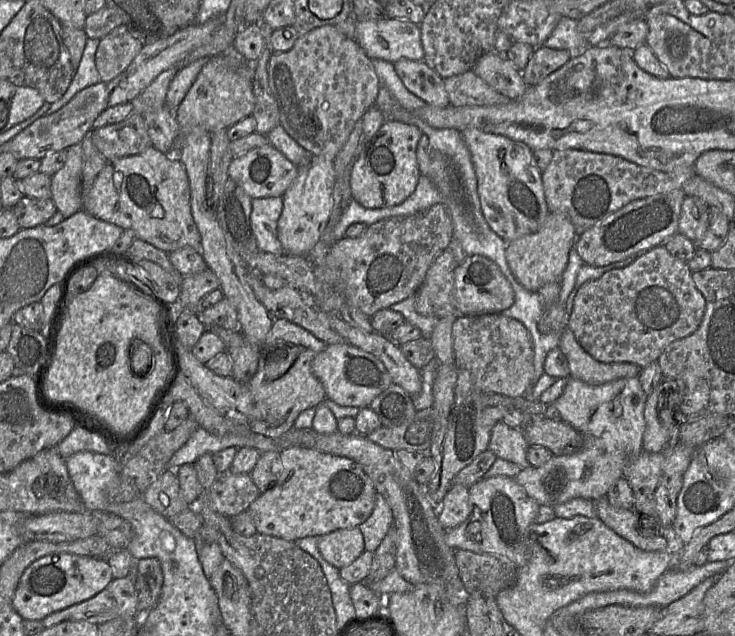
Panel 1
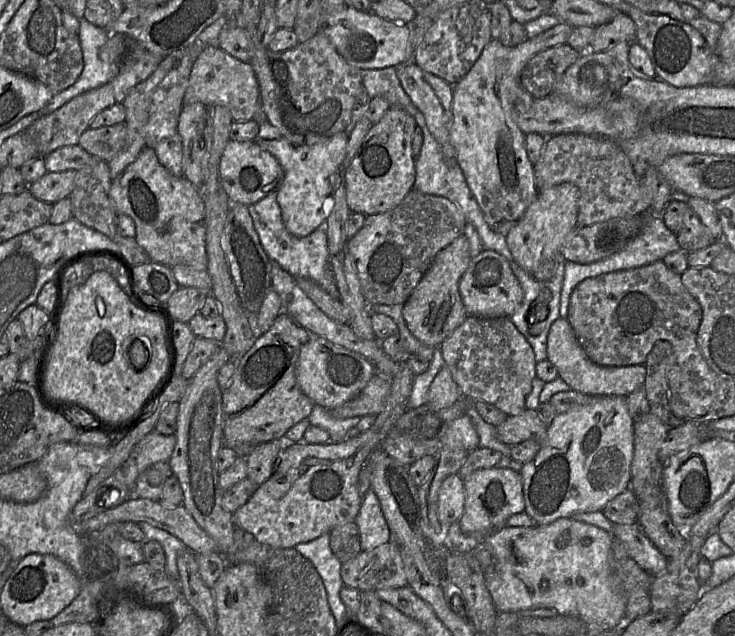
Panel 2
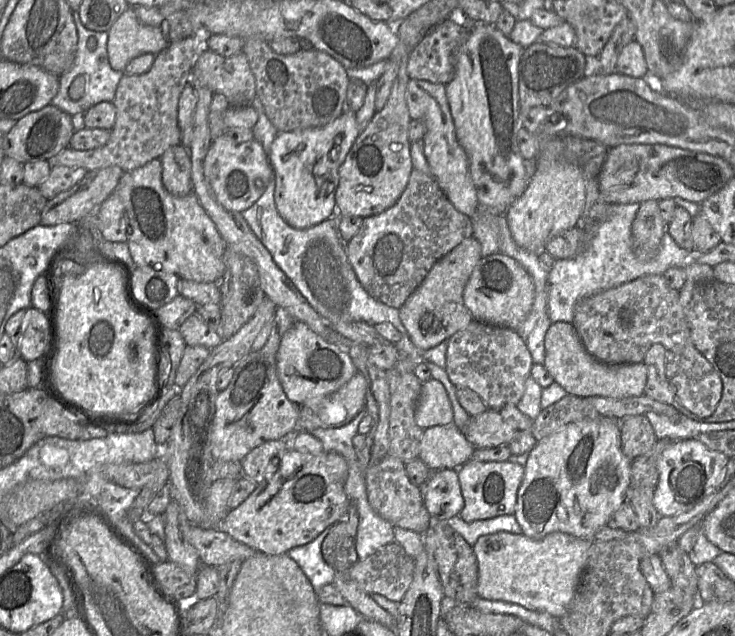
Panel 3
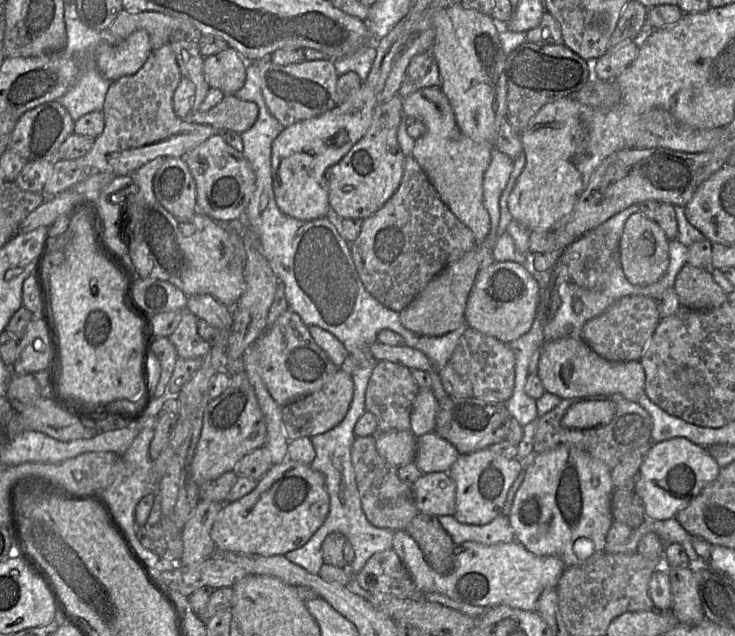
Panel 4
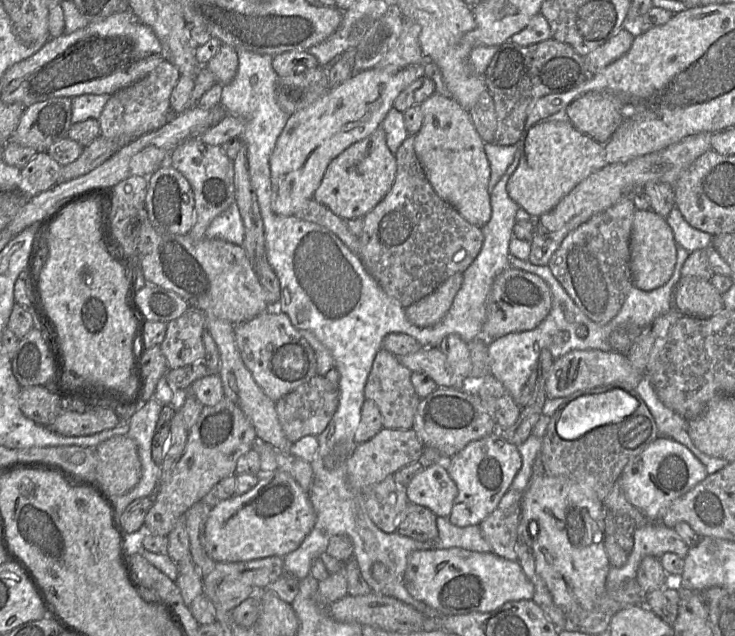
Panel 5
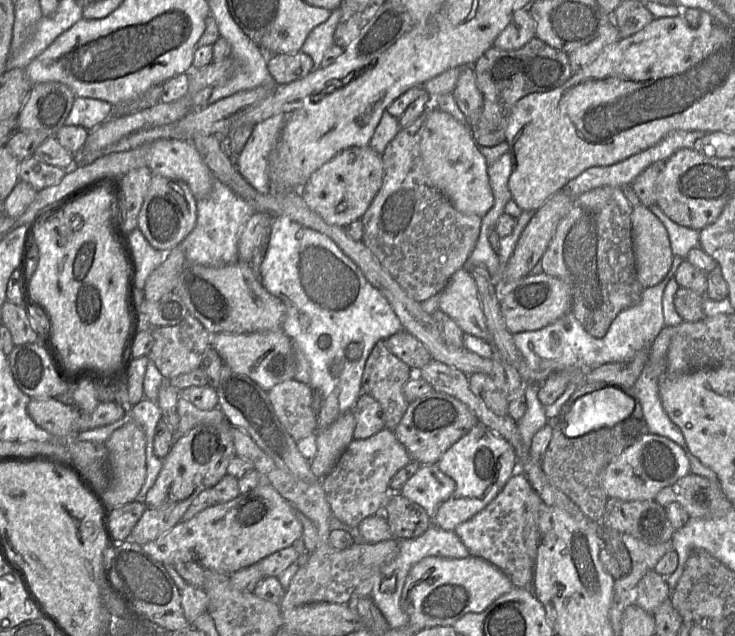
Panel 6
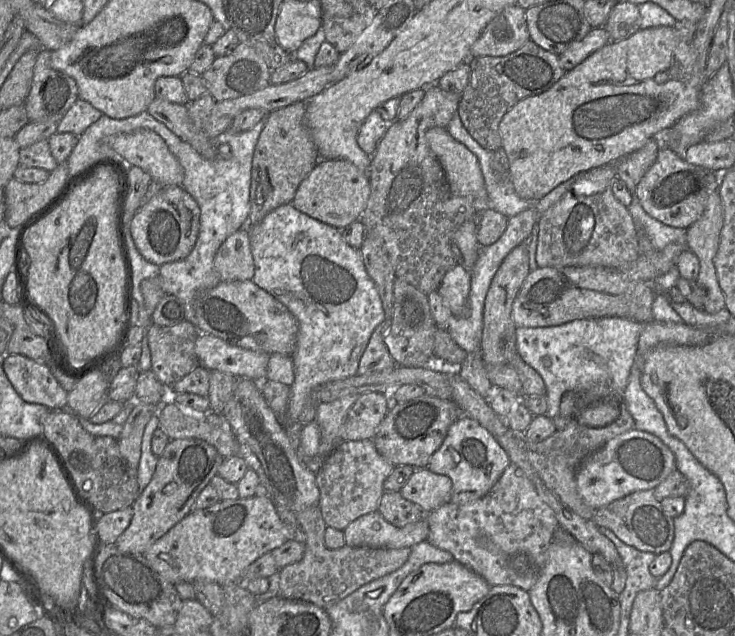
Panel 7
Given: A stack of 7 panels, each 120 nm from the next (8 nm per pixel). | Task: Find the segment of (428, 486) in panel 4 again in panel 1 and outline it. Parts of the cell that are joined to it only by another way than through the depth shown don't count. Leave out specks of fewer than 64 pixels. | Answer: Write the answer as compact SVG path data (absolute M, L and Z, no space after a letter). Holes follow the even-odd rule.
M454 484L445 494L438 509L438 521L445 530L463 523L471 514L469 488Z

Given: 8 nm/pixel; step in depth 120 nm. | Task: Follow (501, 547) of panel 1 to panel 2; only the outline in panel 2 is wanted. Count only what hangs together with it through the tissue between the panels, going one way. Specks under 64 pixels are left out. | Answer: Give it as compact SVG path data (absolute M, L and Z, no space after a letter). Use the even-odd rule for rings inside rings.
M493 467L481 469L463 480L465 488L465 508L459 521L465 534L491 534L506 525L507 519L525 510L523 481L520 472L509 468Z

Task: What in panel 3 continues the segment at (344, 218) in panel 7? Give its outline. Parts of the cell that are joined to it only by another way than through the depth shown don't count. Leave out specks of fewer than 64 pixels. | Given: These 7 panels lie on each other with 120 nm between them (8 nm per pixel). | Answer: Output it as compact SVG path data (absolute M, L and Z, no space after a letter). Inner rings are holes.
M409 56L402 57L391 93L381 111L374 114L361 131L338 169L336 189L336 215L362 218L378 215L392 207L404 192L413 169L410 156L409 124L412 120L406 104L409 81Z

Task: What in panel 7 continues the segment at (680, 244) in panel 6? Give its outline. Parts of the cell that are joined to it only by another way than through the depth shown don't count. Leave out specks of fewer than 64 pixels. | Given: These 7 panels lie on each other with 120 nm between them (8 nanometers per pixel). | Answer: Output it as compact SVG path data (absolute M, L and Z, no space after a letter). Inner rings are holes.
M636 200L627 209L636 228L645 230L656 250L662 250L671 243L686 244L686 229L671 227L654 219Z

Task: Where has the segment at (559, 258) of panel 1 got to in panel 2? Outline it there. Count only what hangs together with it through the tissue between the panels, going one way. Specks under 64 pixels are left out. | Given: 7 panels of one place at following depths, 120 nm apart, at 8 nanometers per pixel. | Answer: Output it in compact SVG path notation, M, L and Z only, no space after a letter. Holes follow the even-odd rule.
M571 183L537 192L535 200L506 235L507 246L521 268L533 274L543 261L560 257L561 246L577 227L579 197L579 189Z

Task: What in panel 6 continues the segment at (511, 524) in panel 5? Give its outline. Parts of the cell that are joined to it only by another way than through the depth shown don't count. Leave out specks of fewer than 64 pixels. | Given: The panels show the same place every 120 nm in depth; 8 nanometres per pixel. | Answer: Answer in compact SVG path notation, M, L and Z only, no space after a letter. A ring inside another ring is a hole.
M517 469L483 510L454 529L470 556L481 558L497 567L517 588L529 588L533 583L534 560L527 552L523 534L531 491L534 489L527 477Z

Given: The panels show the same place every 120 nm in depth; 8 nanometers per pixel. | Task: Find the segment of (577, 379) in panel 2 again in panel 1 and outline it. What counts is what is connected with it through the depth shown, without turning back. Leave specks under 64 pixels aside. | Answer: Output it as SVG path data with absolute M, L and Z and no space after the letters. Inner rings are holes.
M565 328L558 347L568 361L569 377L591 385L601 385L622 378L638 376L642 368L628 362L600 362L591 357L575 339L574 334Z

